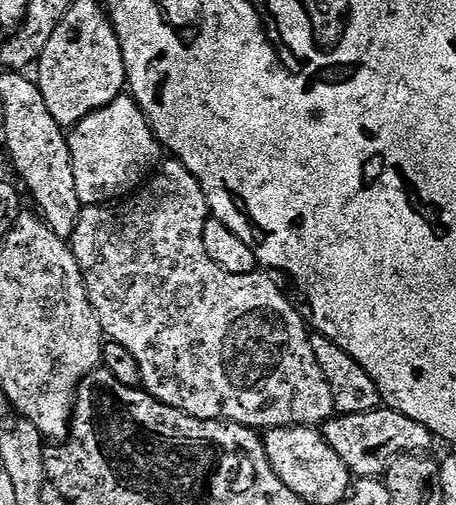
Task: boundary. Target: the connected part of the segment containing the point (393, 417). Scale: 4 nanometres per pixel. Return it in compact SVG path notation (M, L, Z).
M380 408L373 412L356 414L335 414L322 423L323 439L351 469L355 478L379 478L386 475L389 464L402 454L418 454L430 451L433 435L425 424L409 420L401 412L390 408Z

